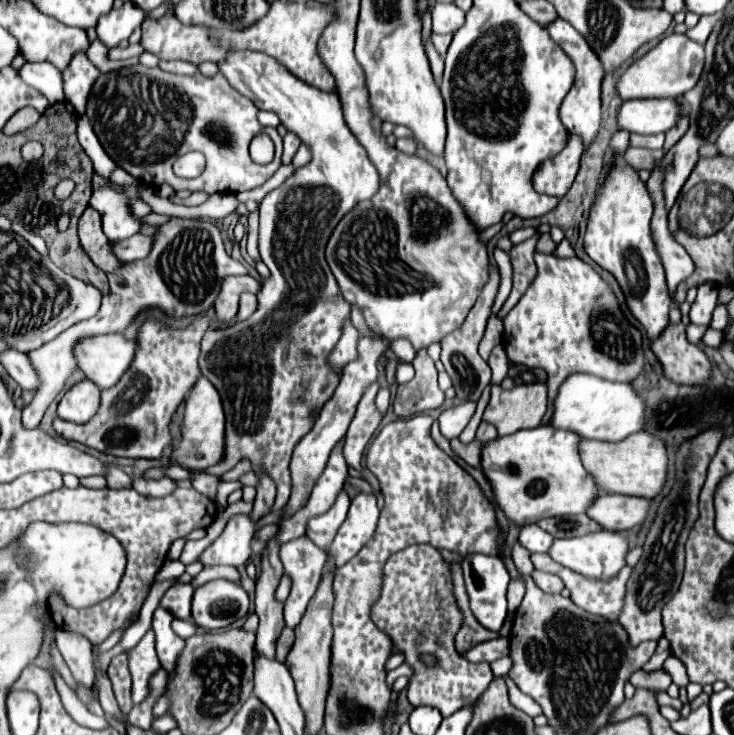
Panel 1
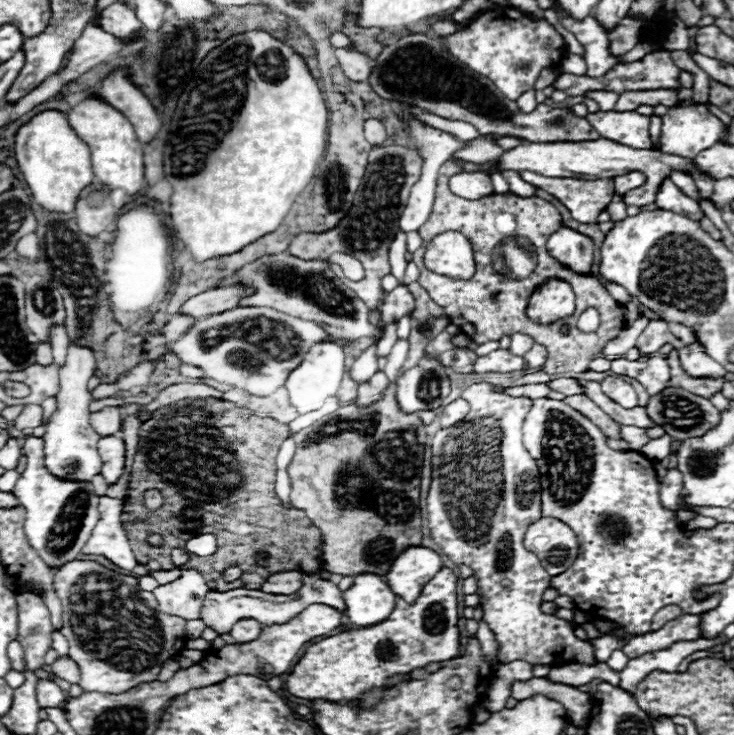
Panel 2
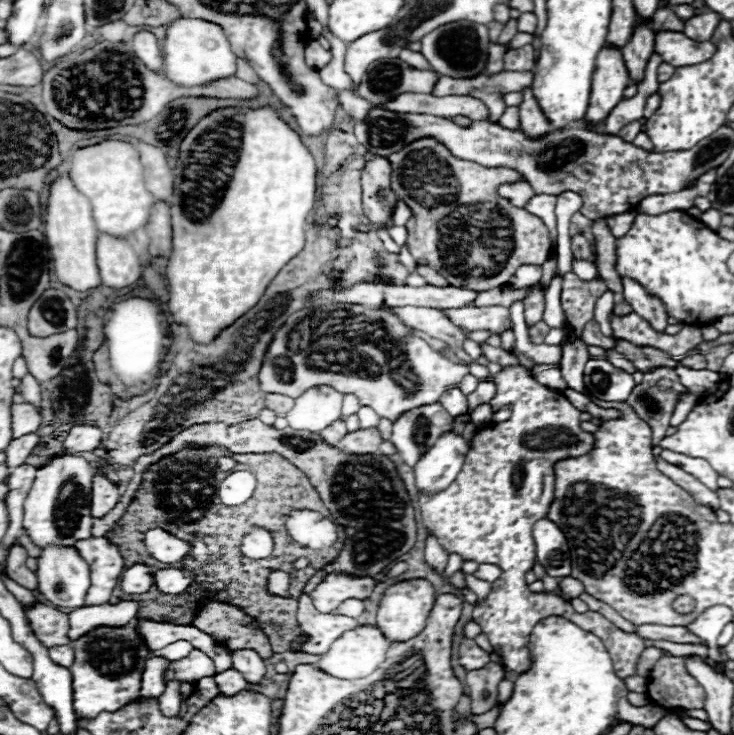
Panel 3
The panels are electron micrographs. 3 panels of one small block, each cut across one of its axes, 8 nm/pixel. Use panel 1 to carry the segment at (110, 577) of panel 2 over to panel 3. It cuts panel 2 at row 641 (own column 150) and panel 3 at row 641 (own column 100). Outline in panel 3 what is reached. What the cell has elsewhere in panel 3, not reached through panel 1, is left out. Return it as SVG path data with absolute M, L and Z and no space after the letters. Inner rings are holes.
M134 616L134 620L128 622L124 628L100 626L70 644L74 648L74 664L70 666L70 672L76 712L88 712L88 718L94 718L102 710L114 712L126 702L140 696L144 662L150 654L148 646L136 632L136 626L140 622L142 620Z

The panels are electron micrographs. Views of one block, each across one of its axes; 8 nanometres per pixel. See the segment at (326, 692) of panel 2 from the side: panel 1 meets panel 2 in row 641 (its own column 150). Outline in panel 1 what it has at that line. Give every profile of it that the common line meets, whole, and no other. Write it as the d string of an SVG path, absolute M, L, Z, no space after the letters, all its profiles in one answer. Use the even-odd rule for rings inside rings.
M206 316L194 318L186 330L172 330L154 320L144 322L138 332L136 358L116 386L102 390L102 406L98 414L86 424L54 420L56 432L66 440L76 440L112 456L162 458L164 450L172 446L172 416L190 394L190 388L202 378L198 356L200 340L206 330Z

